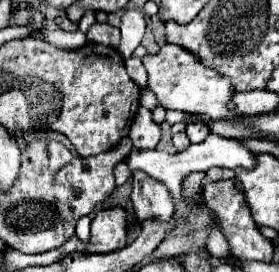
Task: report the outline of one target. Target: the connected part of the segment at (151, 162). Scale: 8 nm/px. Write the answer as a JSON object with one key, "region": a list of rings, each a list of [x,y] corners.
{"region":[[[211,134],[205,142],[191,144],[185,152],[175,152],[175,154],[165,152],[165,150],[131,148],[131,152],[125,156],[125,160],[127,160],[131,172],[141,170],[141,172],[147,172],[149,176],[161,180],[171,190],[171,194],[175,198],[175,206],[183,206],[185,200],[181,194],[181,184],[187,174],[191,174],[195,170],[209,170],[211,166],[223,166],[223,168],[231,168],[231,170],[249,170],[249,168],[253,168],[253,164],[257,164],[257,152],[245,148],[239,140],[227,140],[227,138]]]}

